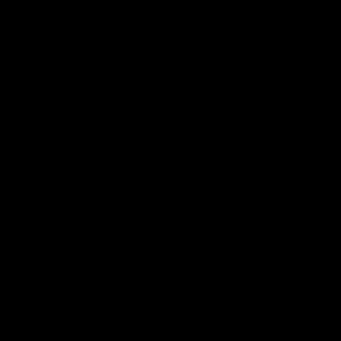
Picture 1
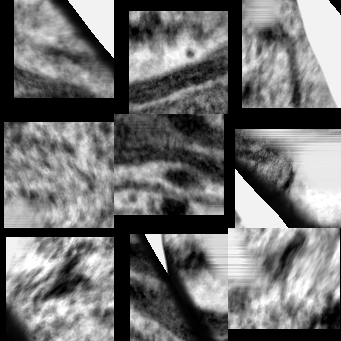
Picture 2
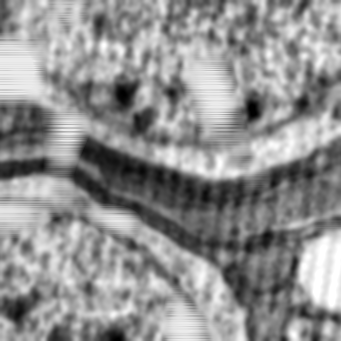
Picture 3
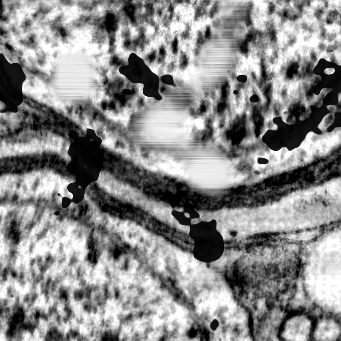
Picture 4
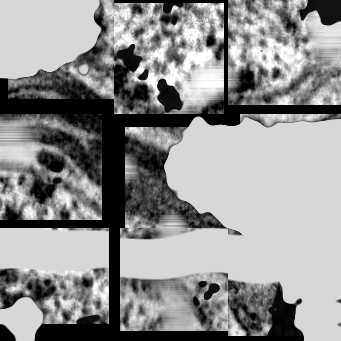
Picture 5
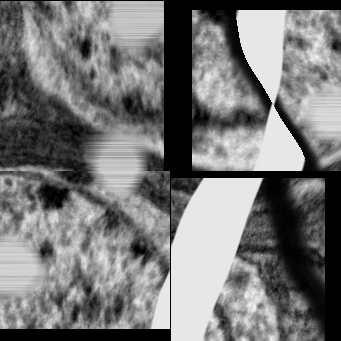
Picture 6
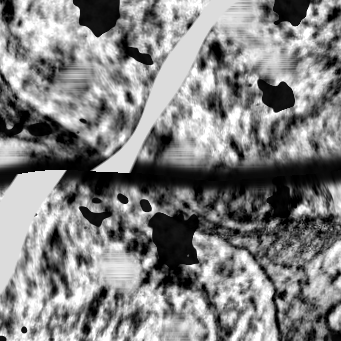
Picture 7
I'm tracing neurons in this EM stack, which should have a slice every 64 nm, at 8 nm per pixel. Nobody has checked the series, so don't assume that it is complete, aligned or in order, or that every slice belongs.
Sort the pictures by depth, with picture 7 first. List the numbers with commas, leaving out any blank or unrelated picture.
7, 6, 2, 5, 3, 4

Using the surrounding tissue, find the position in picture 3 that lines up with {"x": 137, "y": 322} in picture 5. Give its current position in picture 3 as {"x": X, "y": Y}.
{"x": 127, "y": 304}

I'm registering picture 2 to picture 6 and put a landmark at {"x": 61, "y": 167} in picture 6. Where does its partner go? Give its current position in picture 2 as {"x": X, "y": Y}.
{"x": 178, "y": 162}

